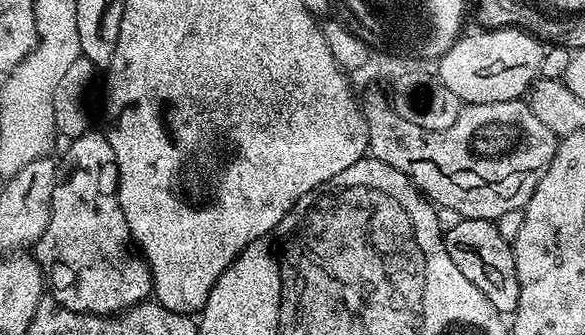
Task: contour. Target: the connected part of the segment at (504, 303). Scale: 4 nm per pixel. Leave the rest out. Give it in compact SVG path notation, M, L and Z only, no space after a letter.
M466 217L458 223L458 227L451 228L449 233L443 234L443 239L446 251L450 251L450 259L454 259L458 271L462 271L462 275L466 275L466 279L470 279L470 283L474 283L474 287L478 287L478 291L482 291L482 295L490 299L490 303L498 312L505 315L515 313L518 307L518 271L514 267L511 244L506 239L502 239L502 235L498 235L495 223Z

